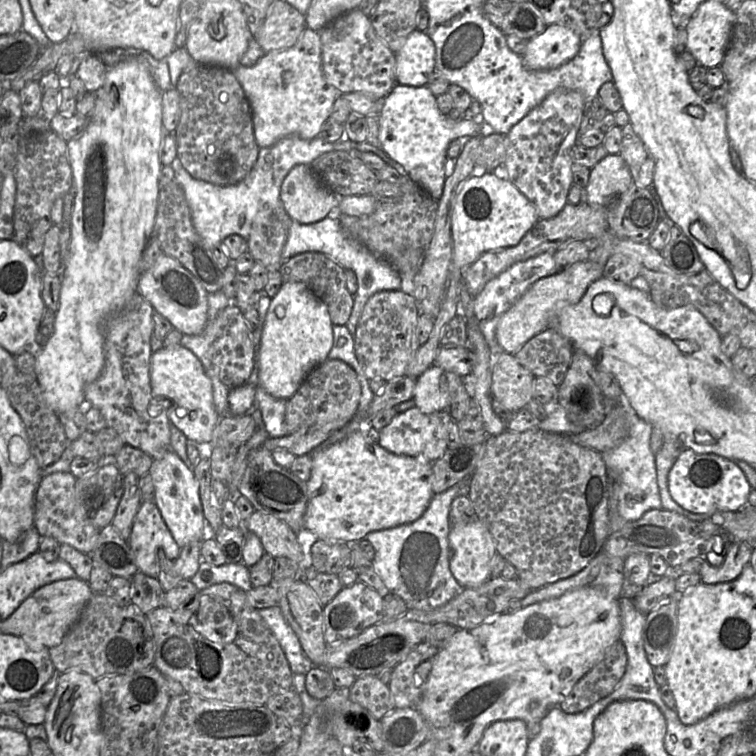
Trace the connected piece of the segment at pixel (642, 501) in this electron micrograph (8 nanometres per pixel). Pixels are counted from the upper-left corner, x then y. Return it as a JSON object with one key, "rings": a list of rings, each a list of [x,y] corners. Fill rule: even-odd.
{"rings":[[[637,414],[630,415],[630,434],[619,446],[602,452],[609,479],[619,484],[619,515],[626,521],[637,521],[647,511],[662,509],[661,497],[657,482],[655,454],[650,448],[650,437],[653,426]]]}

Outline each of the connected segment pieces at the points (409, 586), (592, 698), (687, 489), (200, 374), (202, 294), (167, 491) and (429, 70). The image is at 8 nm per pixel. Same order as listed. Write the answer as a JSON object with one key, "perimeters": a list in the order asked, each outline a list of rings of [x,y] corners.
{"perimeters":[[[[465,478],[444,492],[434,494],[425,512],[415,521],[393,528],[369,532],[365,538],[373,545],[375,556],[373,565],[386,586],[387,592],[397,594],[406,603],[408,609],[432,610],[440,607],[459,594],[462,587],[449,568],[449,511],[451,503],[458,495],[465,495]]],[[[619,639],[605,651],[601,660],[574,685],[558,707],[566,713],[579,713],[586,710],[614,691],[623,678],[626,665],[626,648]]],[[[685,449],[676,458],[668,475],[671,497],[685,510],[704,516],[718,511],[739,511],[747,503],[752,487],[741,468],[730,459]]],[[[183,346],[162,347],[151,355],[150,384],[153,394],[170,402],[167,416],[189,441],[207,446],[220,417],[213,401],[212,383],[200,360]]],[[[162,252],[153,266],[139,276],[137,291],[182,335],[198,335],[204,330],[208,321],[208,293],[176,259]]],[[[169,449],[160,458],[153,459],[149,474],[154,484],[154,503],[158,507],[179,547],[183,548],[192,541],[203,541],[208,535],[207,524],[203,514],[199,486],[192,471],[192,467],[186,465],[173,450]]],[[[416,29],[395,53],[396,83],[412,87],[427,86],[435,71],[436,49],[429,35]]]]}

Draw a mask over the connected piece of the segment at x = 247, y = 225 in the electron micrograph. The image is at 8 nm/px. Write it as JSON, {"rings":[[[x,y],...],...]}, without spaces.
{"rings":[[[296,135],[284,137],[270,147],[260,148],[257,161],[248,175],[239,183],[230,186],[219,186],[192,177],[184,169],[178,156],[170,165],[174,170],[174,180],[183,189],[196,232],[213,249],[232,234],[248,239],[256,215],[266,207],[274,207],[280,202],[282,183],[293,167],[299,164],[311,165],[324,153],[349,152],[351,149],[374,153],[401,175],[408,177],[405,168],[389,157],[379,146],[373,146],[368,142],[352,142],[347,138],[337,142],[327,142],[320,137],[303,139]]]}

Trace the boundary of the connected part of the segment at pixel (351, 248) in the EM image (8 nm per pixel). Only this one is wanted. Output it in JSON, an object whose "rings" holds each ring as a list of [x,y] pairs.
{"rings":[[[337,217],[311,223],[301,224],[292,221],[287,241],[282,251],[282,260],[286,261],[293,256],[304,252],[322,253],[345,270],[352,270],[357,278],[358,289],[354,295],[354,306],[346,327],[354,336],[357,324],[366,302],[371,296],[380,291],[401,290],[402,280],[399,273],[388,263],[375,256],[361,242],[350,236],[341,226]]]}

